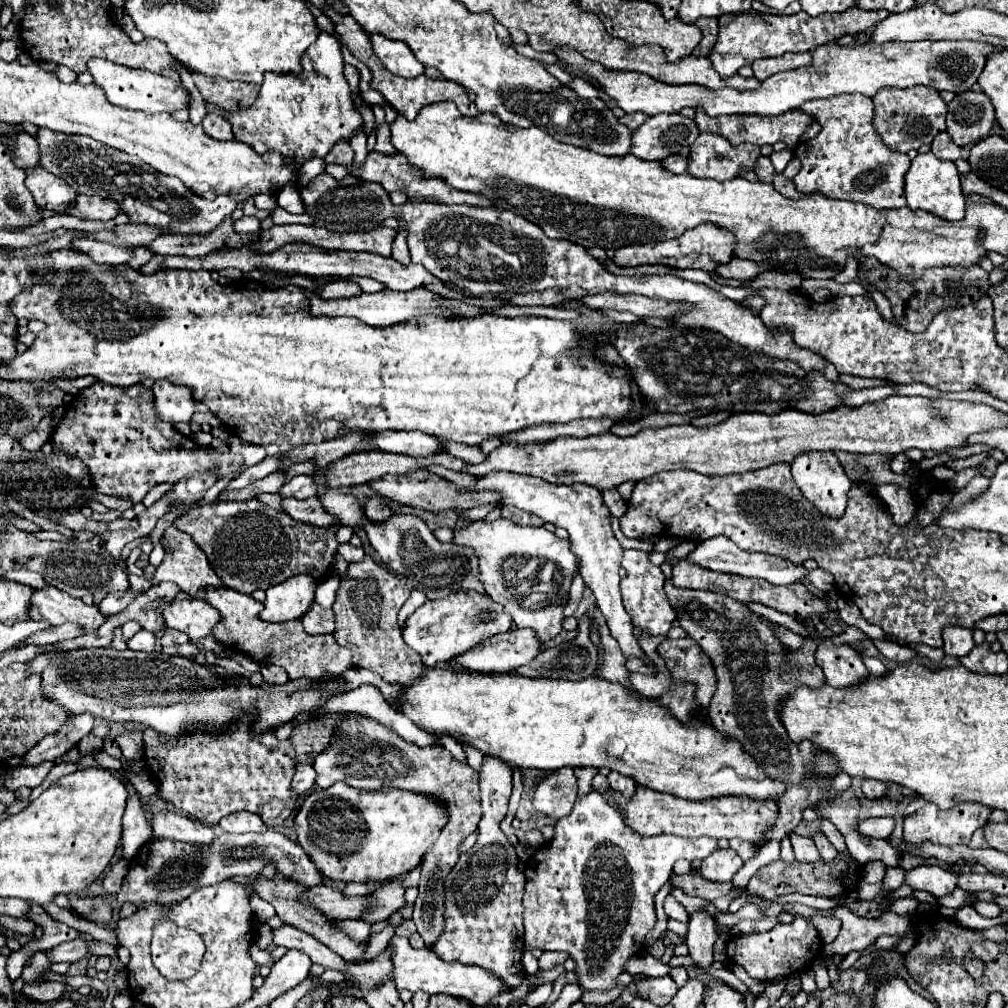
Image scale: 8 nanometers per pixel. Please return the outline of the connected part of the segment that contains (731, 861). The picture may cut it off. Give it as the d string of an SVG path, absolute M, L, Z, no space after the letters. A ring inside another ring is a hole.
M717 848L709 854L707 860L703 860L701 876L713 882L731 882L735 872L743 866L743 860L737 856L731 848Z

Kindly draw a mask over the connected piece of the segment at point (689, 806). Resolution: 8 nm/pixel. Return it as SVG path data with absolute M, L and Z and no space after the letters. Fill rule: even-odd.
M637 786L635 794L625 800L609 788L607 792L615 806L621 810L625 824L641 836L659 836L659 834L675 834L685 838L741 838L749 842L759 842L767 828L775 824L779 814L775 800L753 800L743 796L723 796L709 800L683 800L671 794L655 792L645 786Z

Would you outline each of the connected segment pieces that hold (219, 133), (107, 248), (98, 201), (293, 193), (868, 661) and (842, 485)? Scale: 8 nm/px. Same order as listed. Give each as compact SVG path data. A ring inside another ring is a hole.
M209 112L203 122L201 122L203 130L207 136L215 138L215 140L233 140L233 132L231 132L231 126L227 120L223 120L219 114L213 114Z
M81 238L73 242L73 248L93 258L95 264L107 264L107 266L121 266L129 264L133 260L133 248L123 248L107 242L97 242L91 238Z
M77 196L77 202L73 208L67 210L67 214L73 214L83 220L113 220L115 216L123 214L119 210L119 202L113 198L101 198L101 196Z
M295 182L285 184L285 186L277 192L277 204L292 214L305 212L305 206L303 206L303 200L301 200L301 194L299 194L299 188L297 188Z
M863 656L863 664L867 666L869 674L873 674L873 676L883 676L883 674L887 672L887 668L883 666L883 662L881 662L881 660L877 660L877 658L871 658L871 656Z
M811 452L801 454L791 462L791 474L799 490L805 494L805 498L823 514L839 518L845 512L847 506L847 492L853 486L853 482L847 478L845 470L841 468L837 456L833 452Z

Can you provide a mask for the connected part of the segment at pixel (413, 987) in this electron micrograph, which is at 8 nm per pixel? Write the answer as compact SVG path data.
M393 936L389 940L387 950L391 952L391 962L393 962L391 978L397 984L397 990L407 988L411 992L423 990L427 994L455 994L455 998L467 998L473 1006L483 1006L493 996L507 992L501 978L497 978L495 974L481 970L479 966L463 966L459 962L445 962L433 950L427 950L427 948L415 950L411 948L407 938Z

